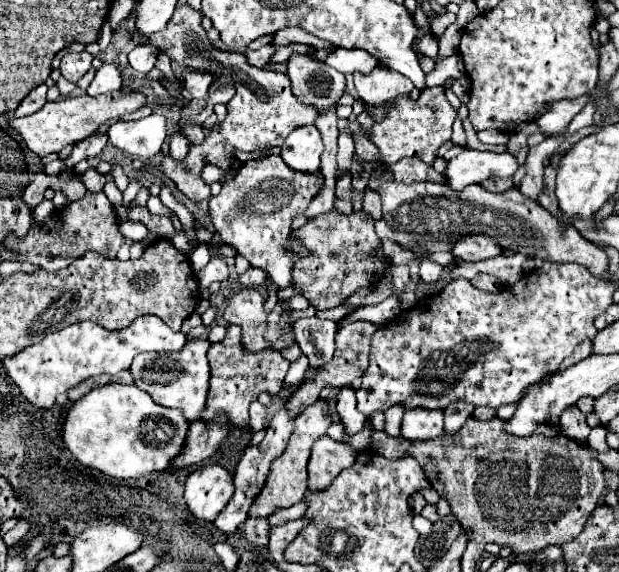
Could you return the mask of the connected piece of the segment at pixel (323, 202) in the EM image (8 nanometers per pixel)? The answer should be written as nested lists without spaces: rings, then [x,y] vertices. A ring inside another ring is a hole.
[[[294,51],[288,61],[286,61],[286,67],[288,67],[288,77],[292,81],[292,91],[294,95],[306,103],[306,105],[314,105],[322,111],[320,119],[316,121],[316,127],[318,131],[322,133],[322,139],[324,139],[324,153],[322,153],[322,167],[320,167],[320,173],[324,173],[324,185],[322,185],[322,191],[318,191],[318,195],[310,202],[310,207],[306,211],[306,217],[312,219],[312,217],[318,217],[322,213],[328,213],[334,209],[334,201],[336,201],[336,193],[334,193],[334,183],[336,183],[336,177],[338,177],[338,163],[336,163],[336,151],[338,151],[338,145],[336,145],[336,139],[338,139],[338,127],[336,127],[336,113],[334,113],[334,103],[342,97],[344,93],[344,75],[332,67],[328,67],[326,63],[320,63],[316,59],[312,59],[310,55],[304,55],[304,53],[298,53]]]

